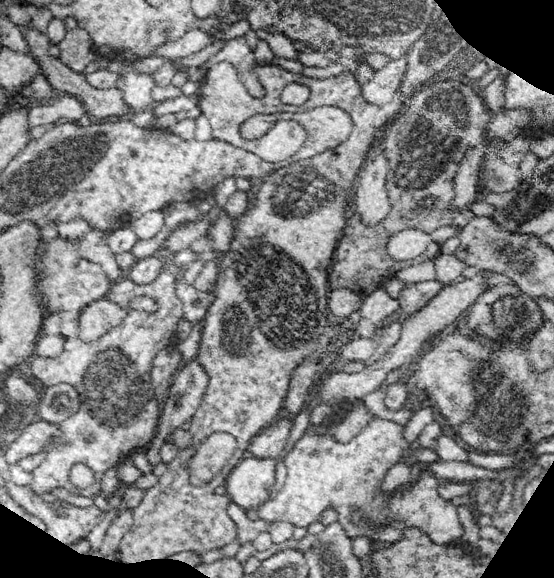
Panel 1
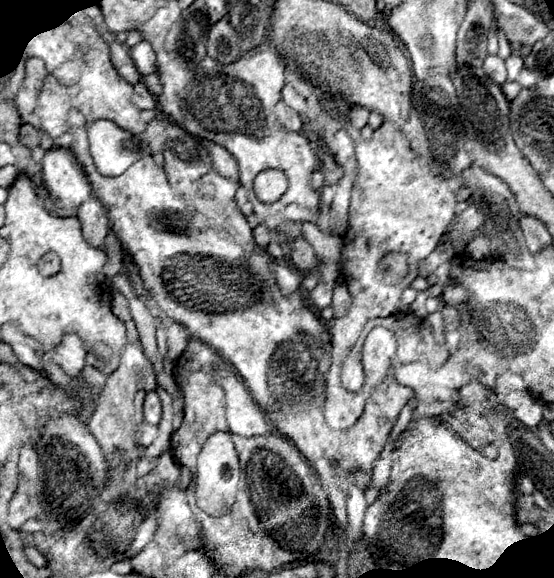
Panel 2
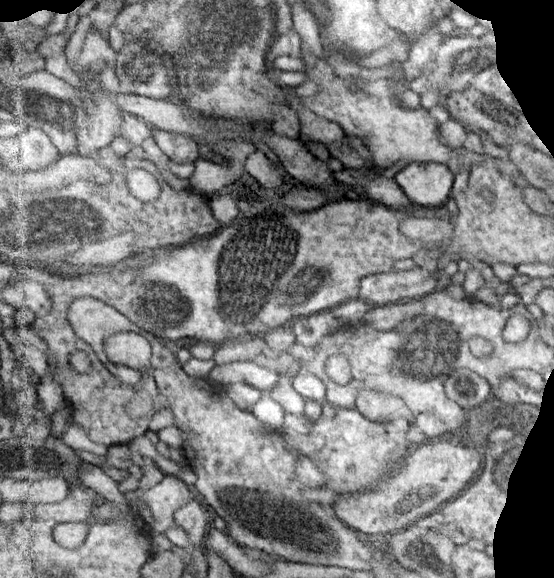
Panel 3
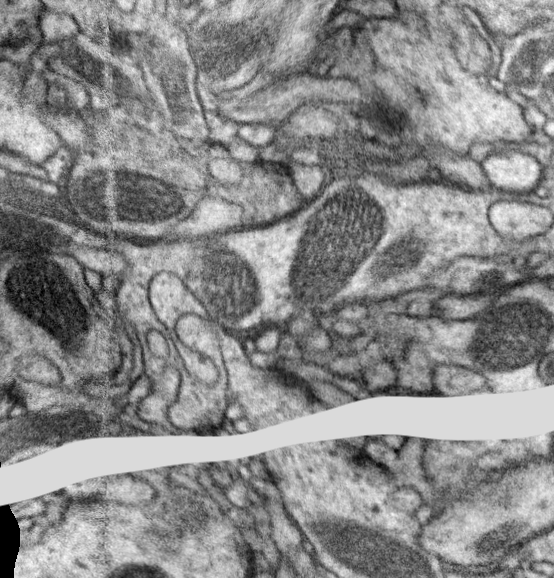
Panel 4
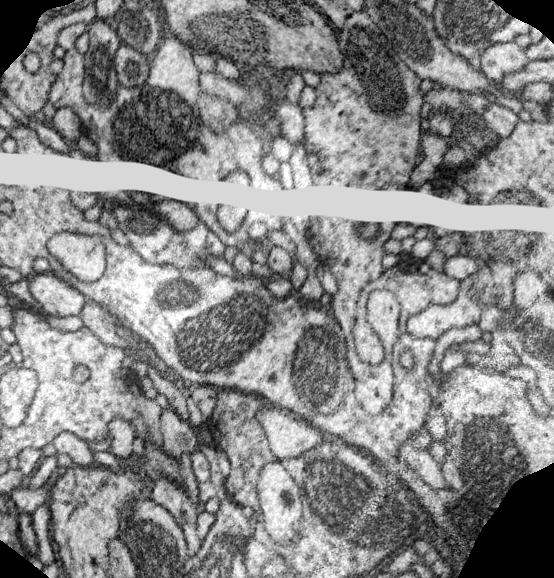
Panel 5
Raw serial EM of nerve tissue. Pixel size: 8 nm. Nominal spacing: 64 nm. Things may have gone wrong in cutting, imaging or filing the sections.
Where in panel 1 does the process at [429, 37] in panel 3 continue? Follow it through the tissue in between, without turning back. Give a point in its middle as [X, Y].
[362, 545]

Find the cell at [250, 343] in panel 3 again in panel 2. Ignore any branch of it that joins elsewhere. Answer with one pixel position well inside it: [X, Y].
[287, 281]

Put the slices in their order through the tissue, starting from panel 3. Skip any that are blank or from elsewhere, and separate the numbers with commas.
3, 1, 4, 5, 2

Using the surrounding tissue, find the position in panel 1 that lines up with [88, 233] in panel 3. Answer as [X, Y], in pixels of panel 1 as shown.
[397, 173]

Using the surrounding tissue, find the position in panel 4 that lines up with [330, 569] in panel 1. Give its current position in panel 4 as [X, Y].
[537, 58]

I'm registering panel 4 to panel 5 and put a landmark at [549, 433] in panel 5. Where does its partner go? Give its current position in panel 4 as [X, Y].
[16, 351]

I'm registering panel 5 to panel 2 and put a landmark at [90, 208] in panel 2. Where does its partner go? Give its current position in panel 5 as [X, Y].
[92, 315]

